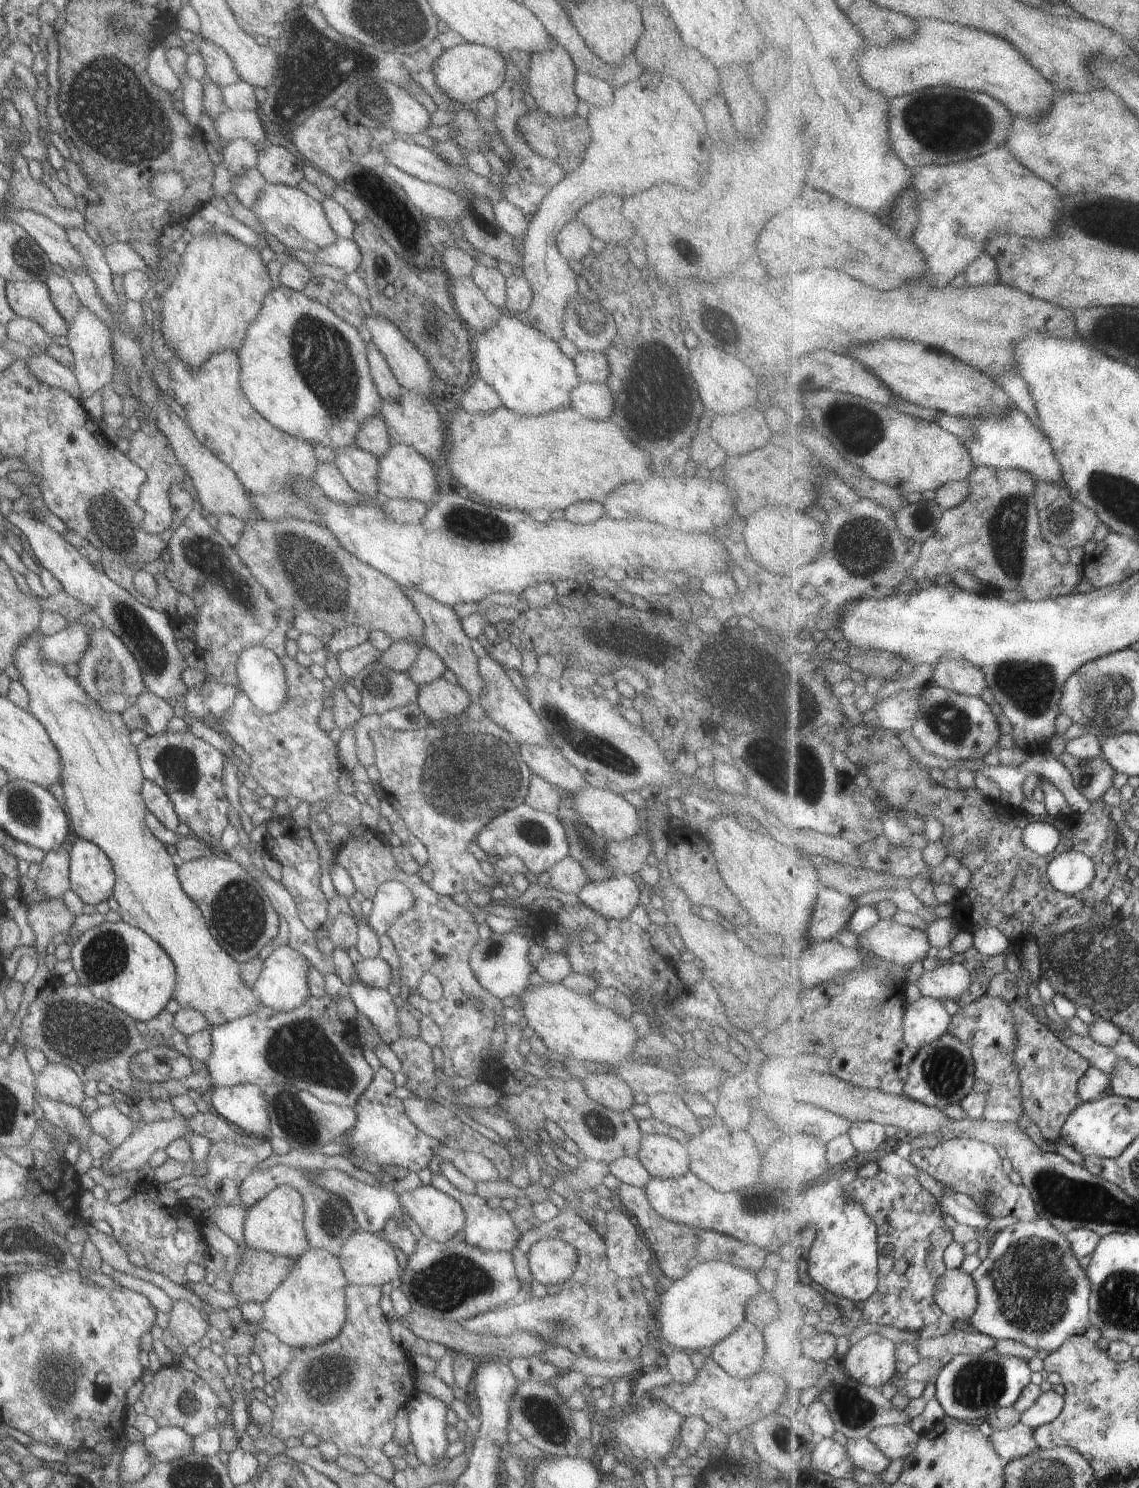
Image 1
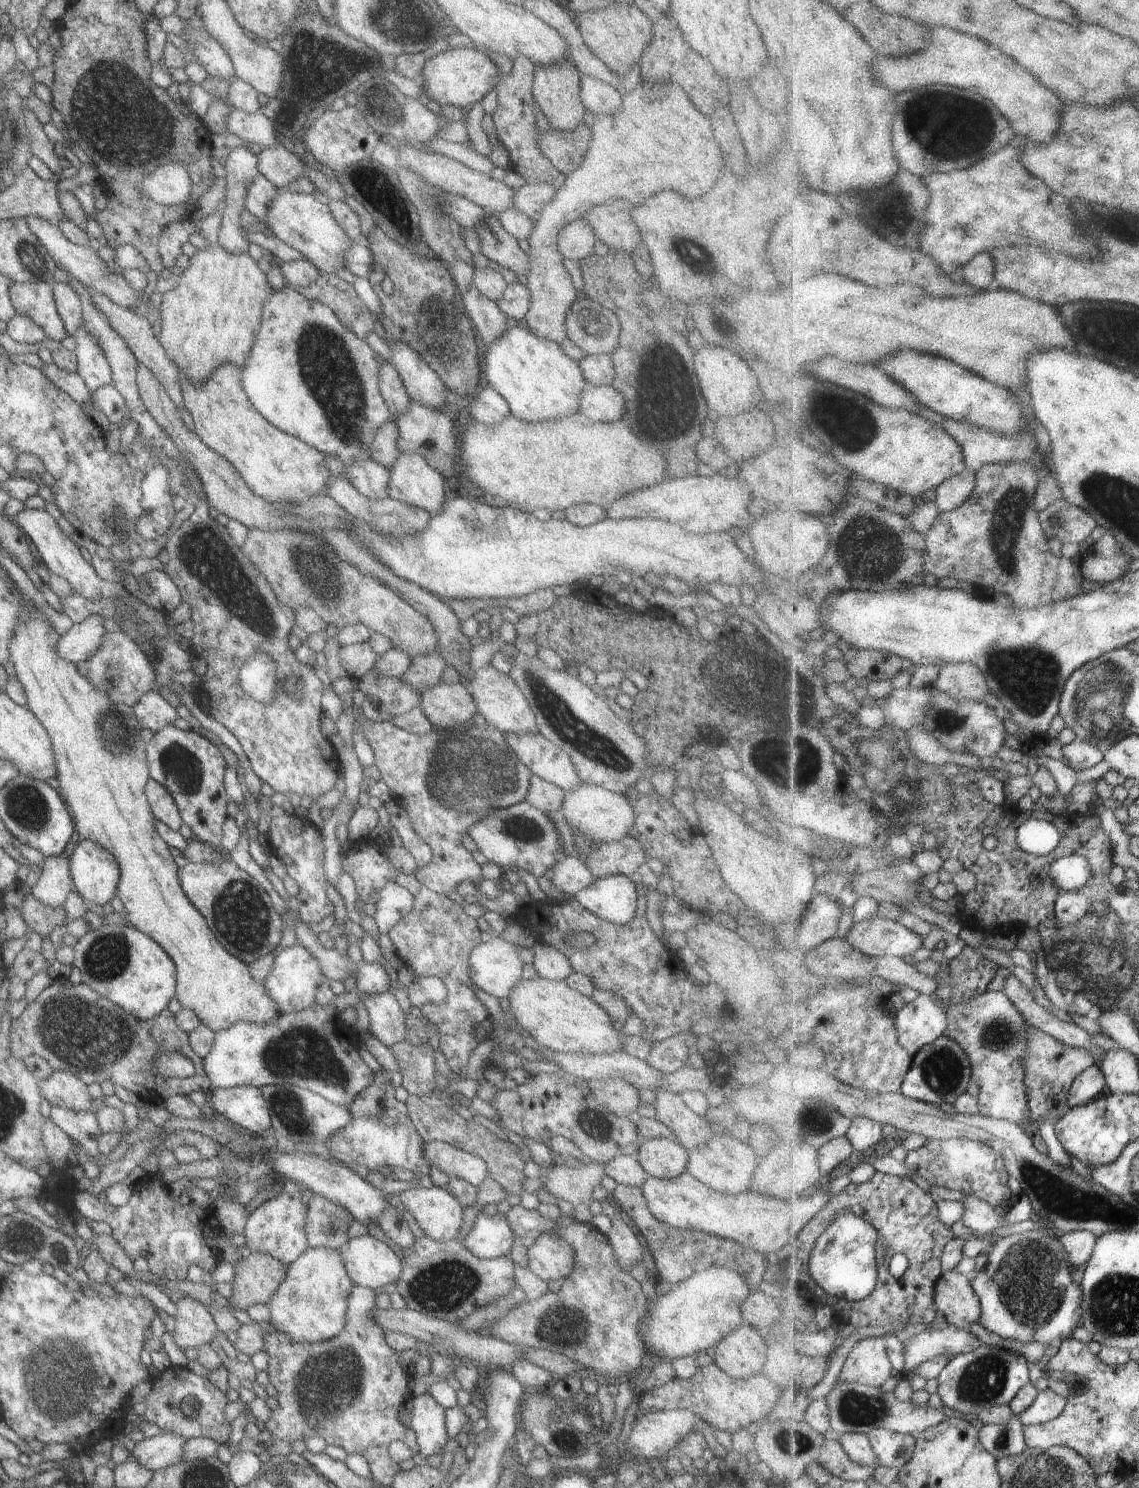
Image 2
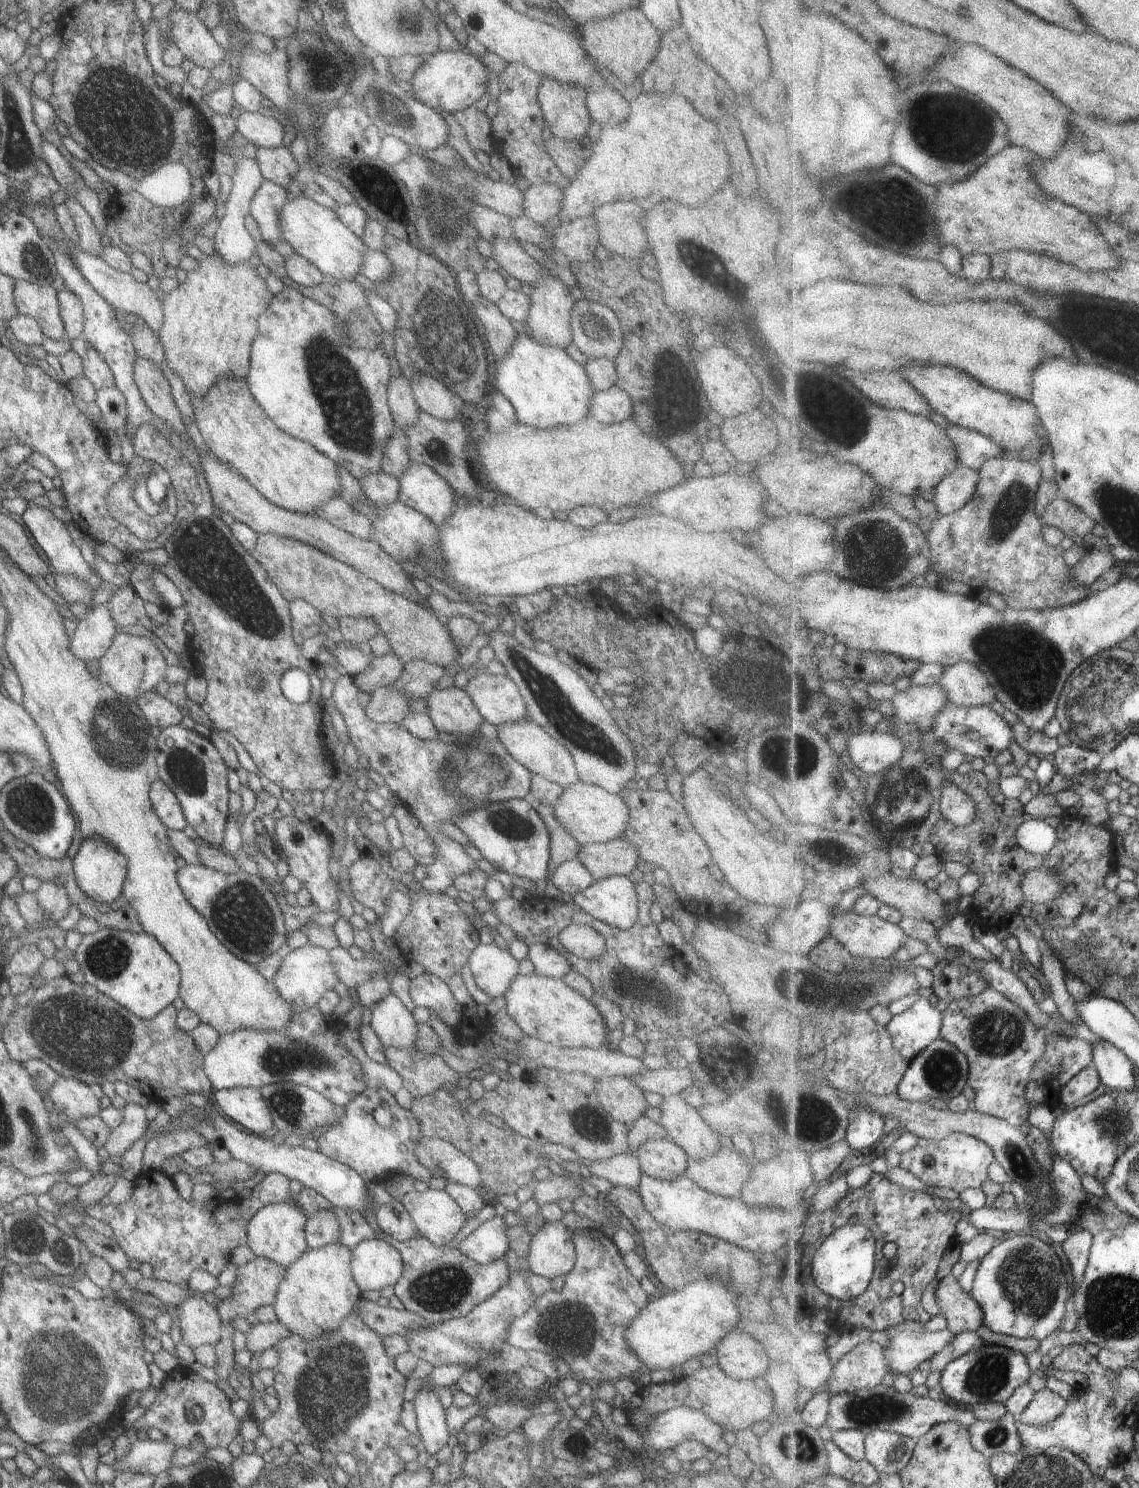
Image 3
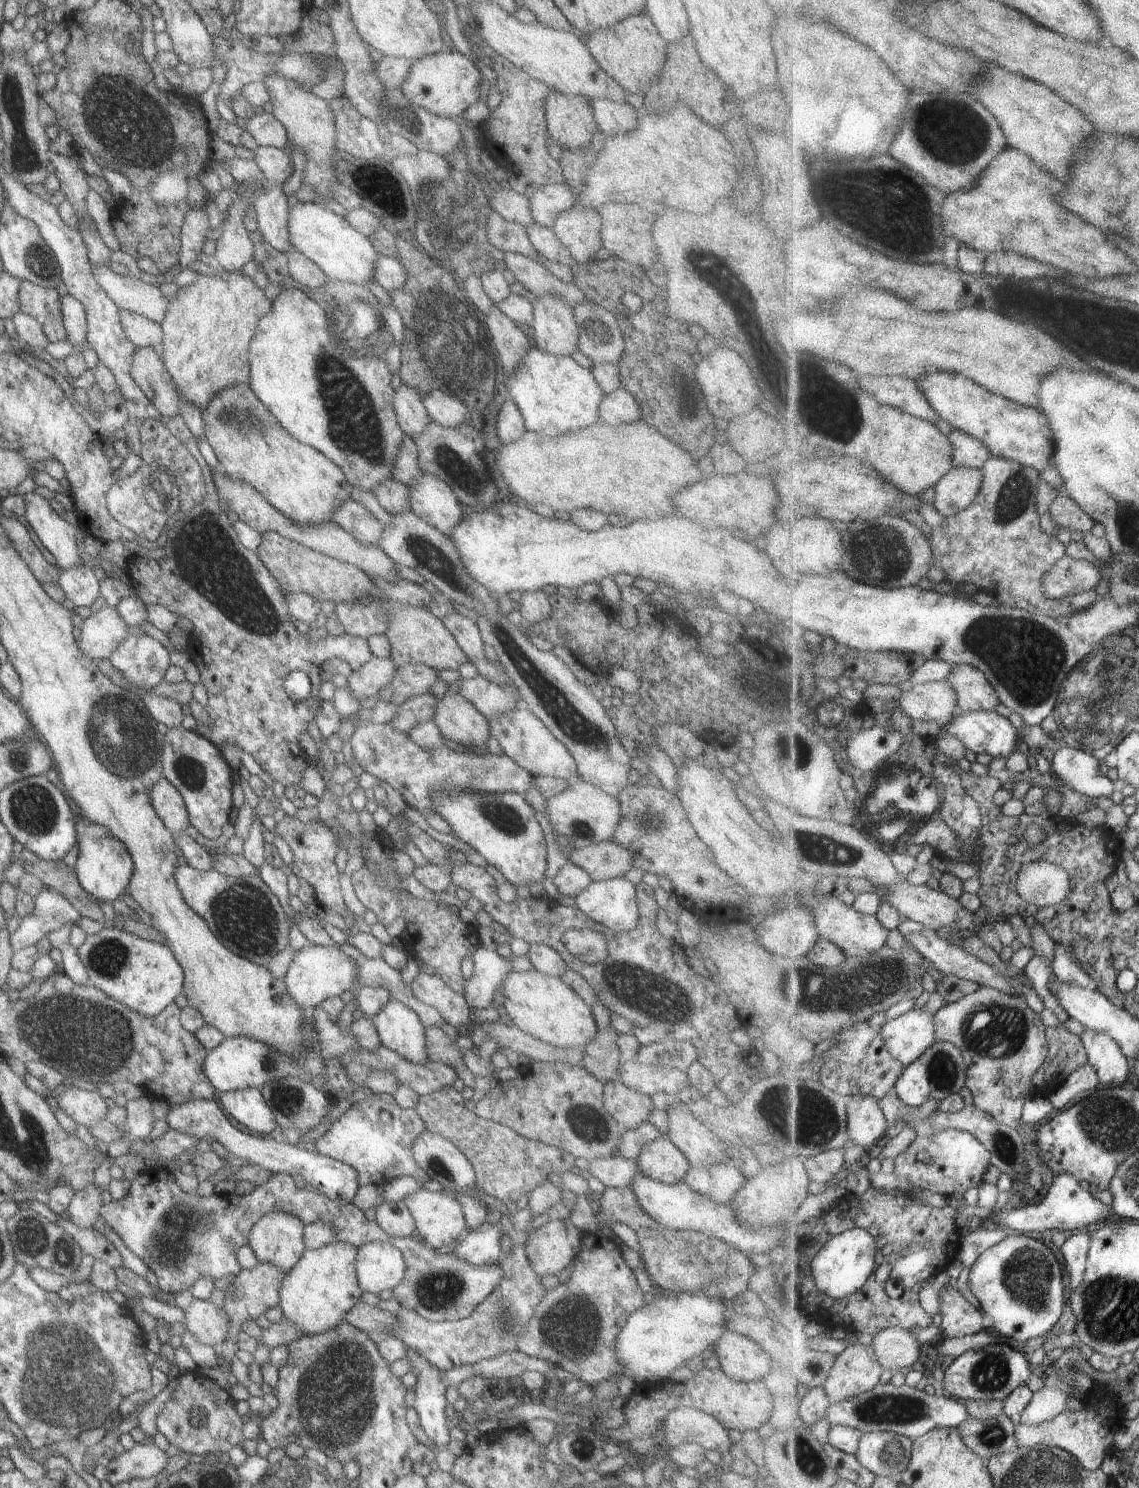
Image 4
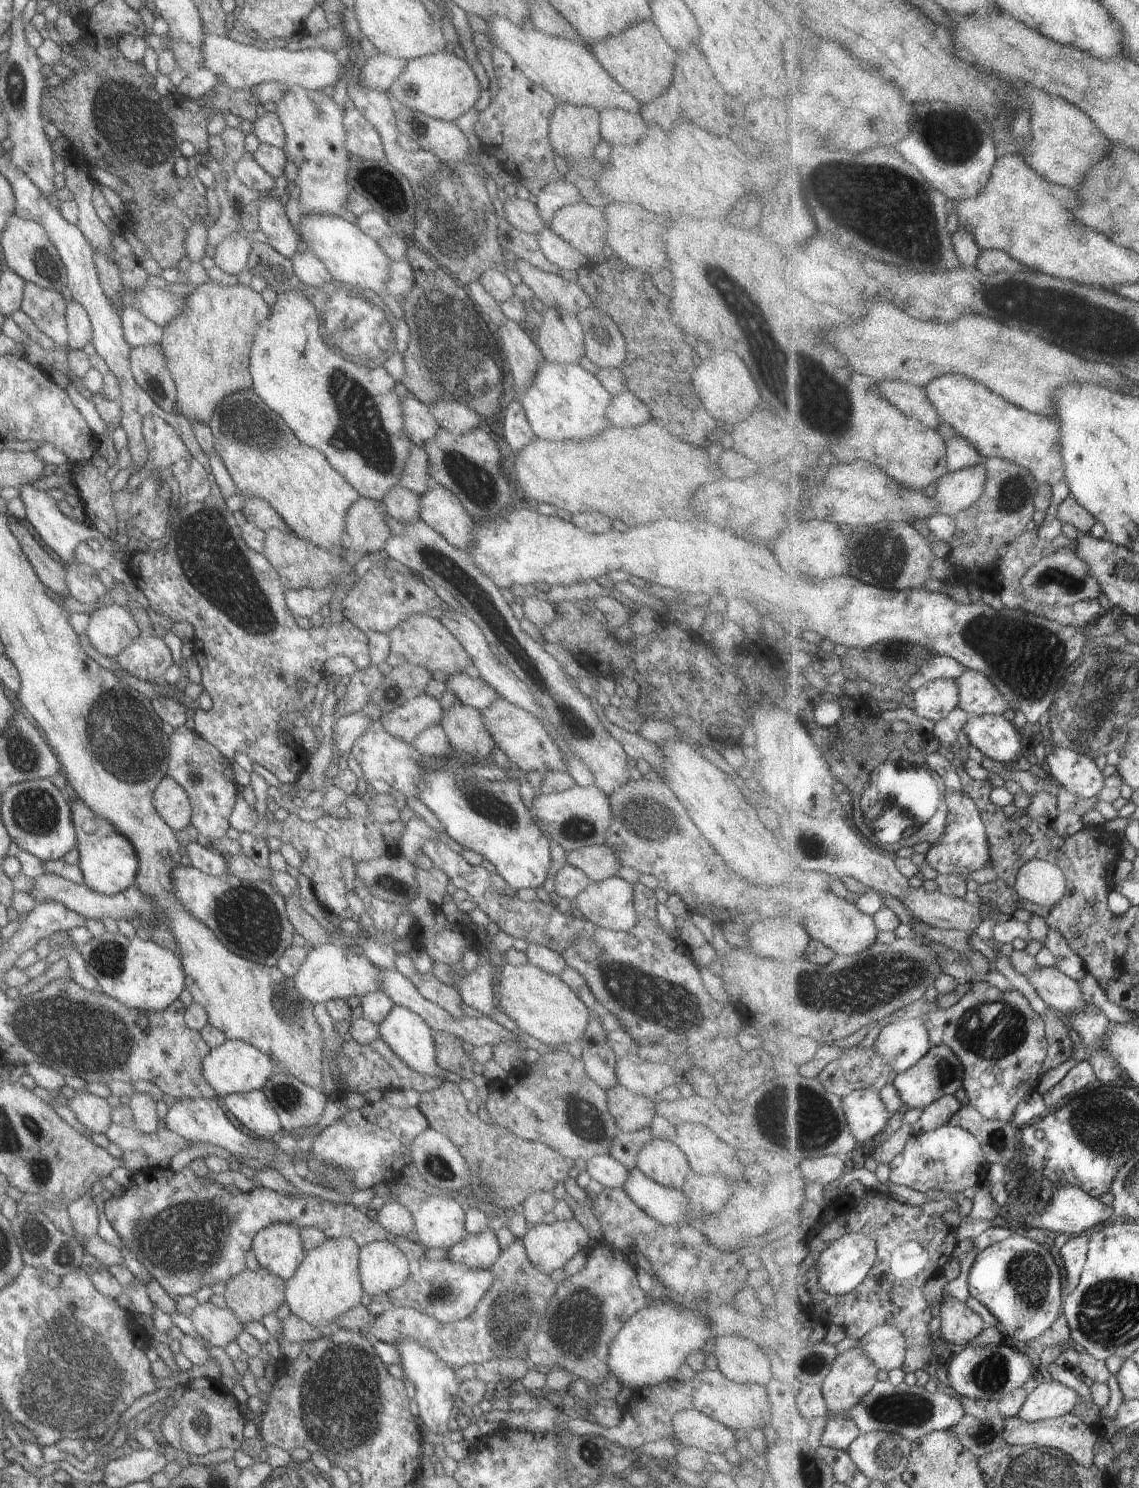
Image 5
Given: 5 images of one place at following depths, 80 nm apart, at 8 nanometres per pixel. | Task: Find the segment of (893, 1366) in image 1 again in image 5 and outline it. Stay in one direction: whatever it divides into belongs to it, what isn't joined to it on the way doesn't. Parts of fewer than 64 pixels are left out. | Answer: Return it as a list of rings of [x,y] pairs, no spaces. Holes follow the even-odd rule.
[[[862,1349],[839,1354],[821,1386],[829,1412],[845,1413],[856,1407],[876,1385],[877,1372],[879,1367]]]

